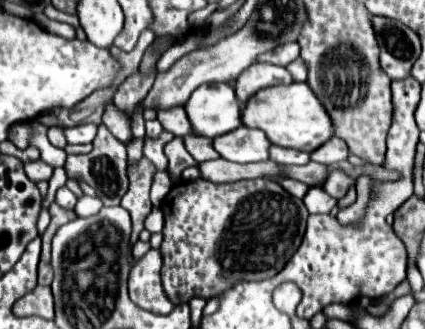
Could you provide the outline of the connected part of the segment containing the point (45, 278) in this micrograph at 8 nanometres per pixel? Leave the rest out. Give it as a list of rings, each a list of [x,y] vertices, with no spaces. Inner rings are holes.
[[[58,212],[58,214],[54,216],[52,224],[50,224],[50,226],[46,228],[46,232],[42,234],[42,256],[40,256],[40,266],[38,266],[38,284],[40,284],[40,286],[50,286],[50,282],[52,282],[50,240],[52,240],[52,236],[56,234],[56,230],[58,230],[64,222],[68,222],[68,220],[60,220],[60,218],[62,218],[60,214],[64,214],[64,212]]]

